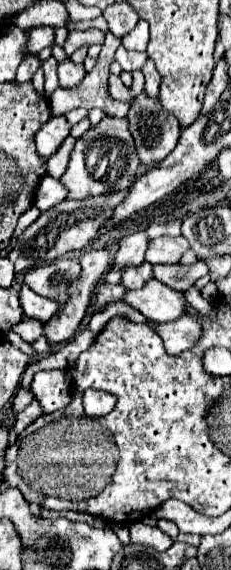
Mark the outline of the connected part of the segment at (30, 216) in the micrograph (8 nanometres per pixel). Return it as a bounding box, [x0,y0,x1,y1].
[16,206,40,235]

